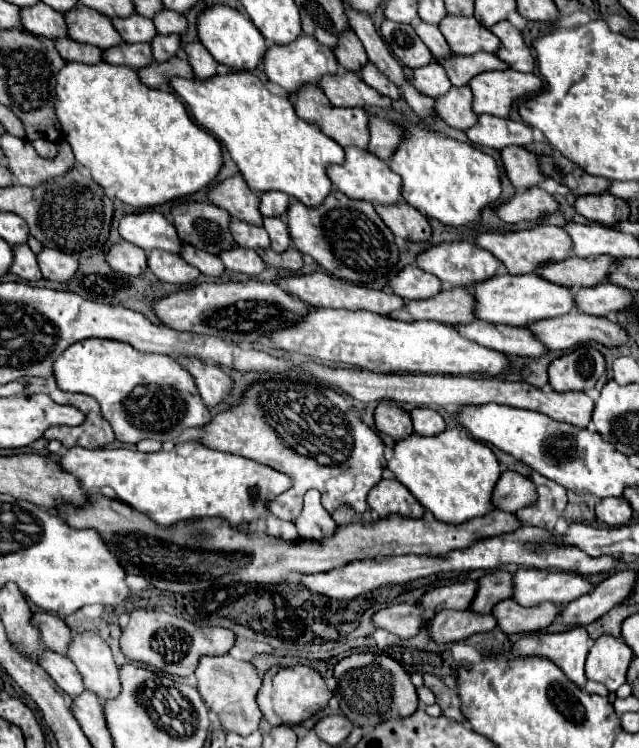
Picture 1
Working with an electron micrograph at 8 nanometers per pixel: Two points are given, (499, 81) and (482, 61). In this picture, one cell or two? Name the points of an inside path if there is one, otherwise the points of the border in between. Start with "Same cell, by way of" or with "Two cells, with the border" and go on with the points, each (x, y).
Two cells, with the border (468, 85), (468, 83), (474, 77), (477, 77), (479, 74), (488, 71), (503, 71), (509, 69)

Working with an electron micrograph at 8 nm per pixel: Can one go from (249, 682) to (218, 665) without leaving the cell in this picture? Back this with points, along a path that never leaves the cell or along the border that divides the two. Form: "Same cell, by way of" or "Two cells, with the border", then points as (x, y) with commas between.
Same cell, by way of (237, 669)

